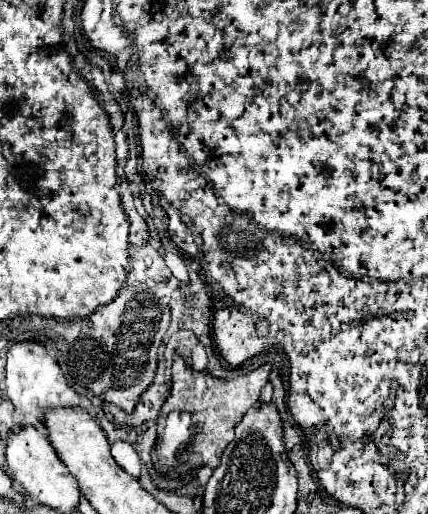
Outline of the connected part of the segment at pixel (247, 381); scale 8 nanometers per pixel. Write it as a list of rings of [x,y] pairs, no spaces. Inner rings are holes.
[[[174,355],[172,365],[172,391],[160,409],[158,439],[154,447],[156,469],[172,475],[186,475],[198,465],[216,467],[224,447],[234,439],[234,425],[242,415],[258,403],[260,389],[268,383],[272,371],[270,363],[260,365],[256,371],[240,375],[238,379],[220,379],[210,371],[196,371],[180,355]],[[174,411],[184,411],[186,419],[176,419]]]

